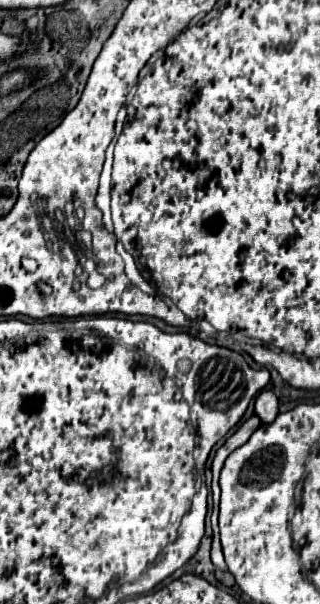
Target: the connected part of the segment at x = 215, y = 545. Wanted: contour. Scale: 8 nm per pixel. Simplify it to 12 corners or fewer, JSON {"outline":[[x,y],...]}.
{"outline":[[214,519],[212,563],[220,571],[228,571]]}

